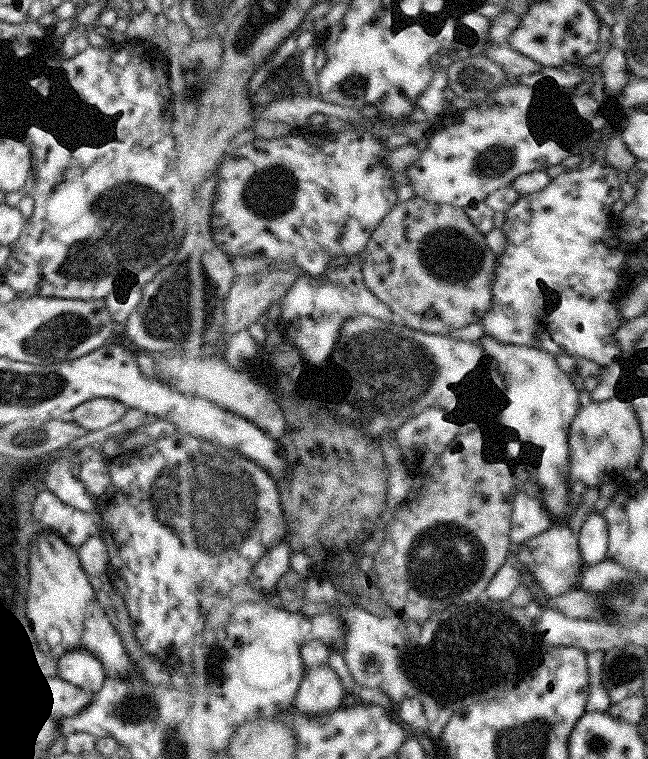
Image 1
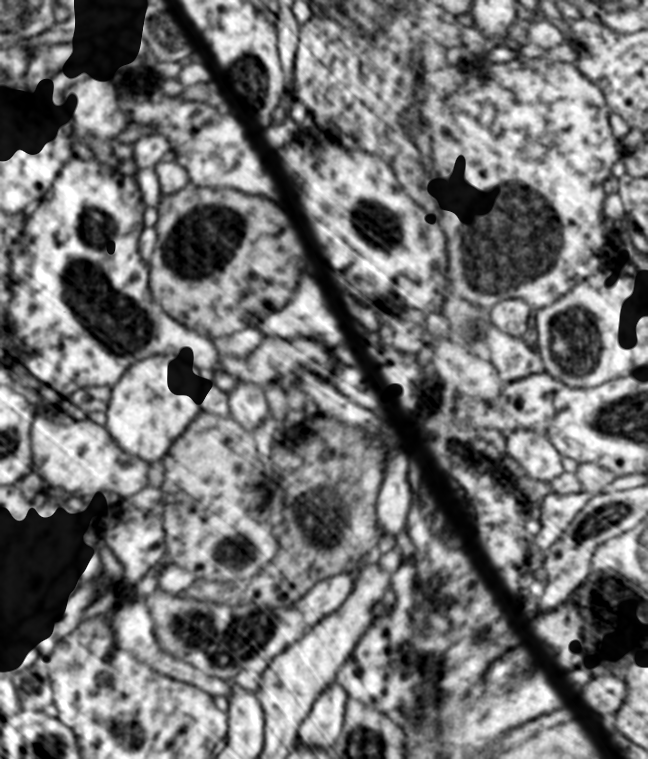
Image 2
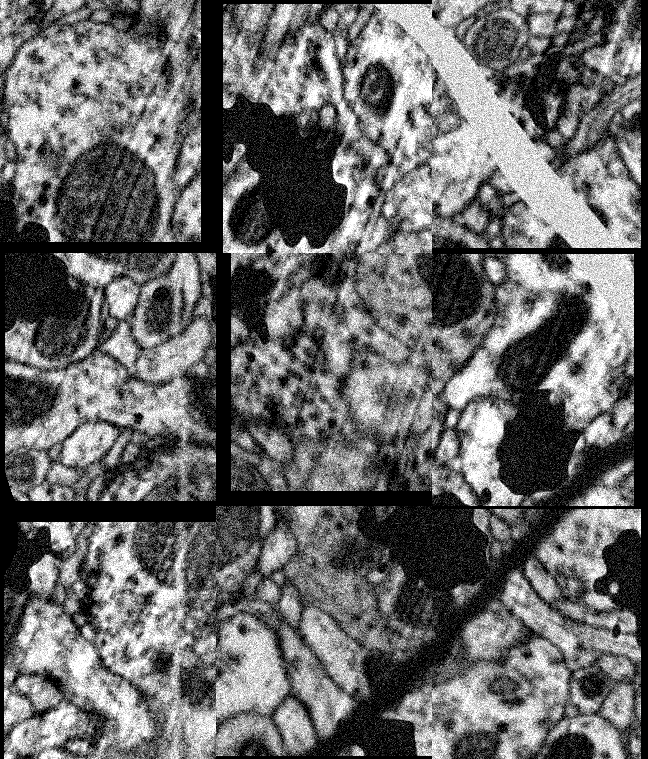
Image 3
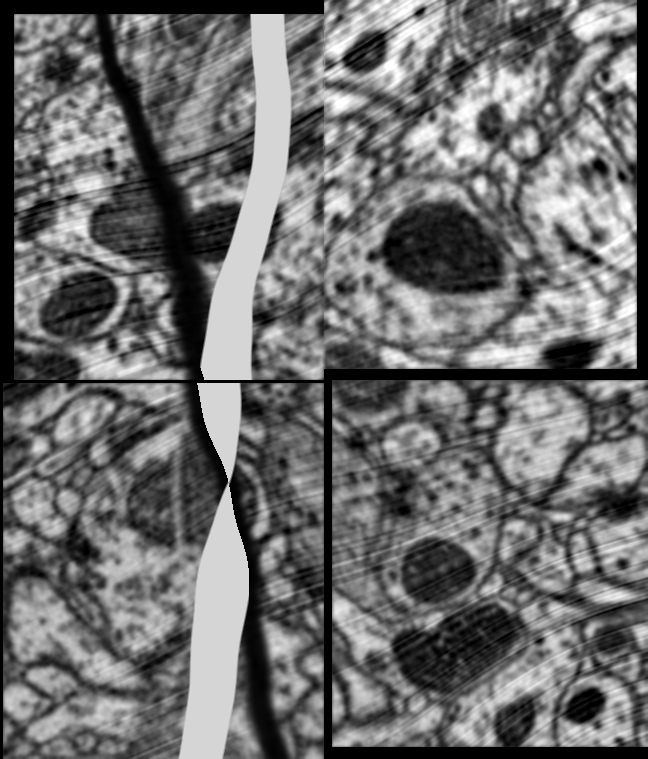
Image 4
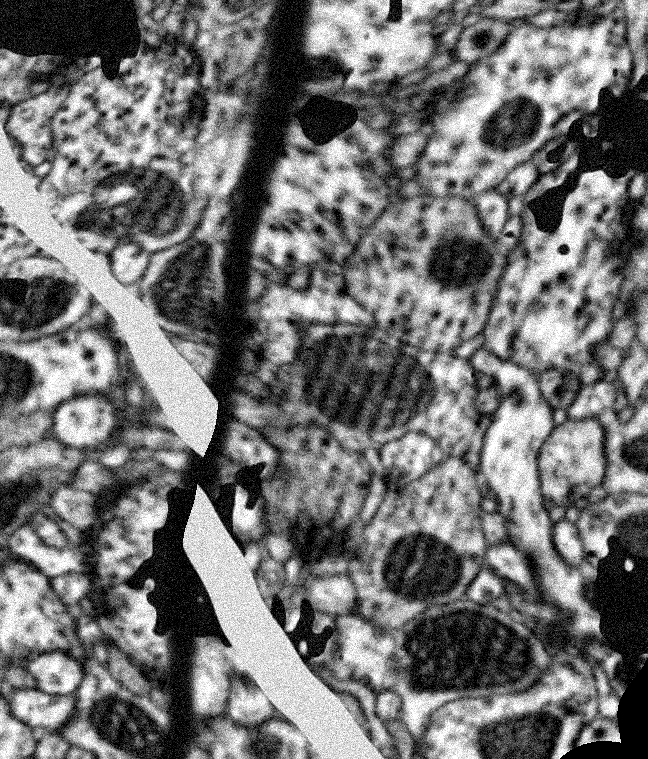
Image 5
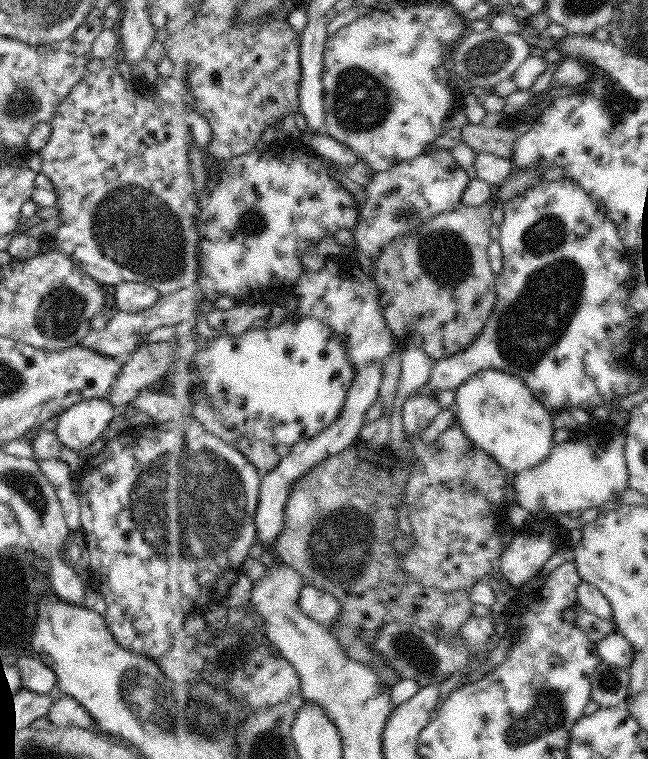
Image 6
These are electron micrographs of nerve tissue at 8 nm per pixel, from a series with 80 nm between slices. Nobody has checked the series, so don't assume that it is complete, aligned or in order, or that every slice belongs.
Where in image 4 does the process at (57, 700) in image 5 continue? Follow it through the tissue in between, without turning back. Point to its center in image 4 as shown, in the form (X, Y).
(21, 703)

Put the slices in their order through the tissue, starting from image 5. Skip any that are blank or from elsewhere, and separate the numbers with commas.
5, 1, 4, 3, 2, 6

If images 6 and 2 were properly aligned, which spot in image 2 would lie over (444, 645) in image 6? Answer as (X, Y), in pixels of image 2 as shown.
(215, 631)

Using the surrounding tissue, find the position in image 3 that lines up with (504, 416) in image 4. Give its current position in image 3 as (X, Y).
(469, 441)

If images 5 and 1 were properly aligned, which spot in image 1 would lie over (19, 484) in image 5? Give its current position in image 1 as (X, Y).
(44, 452)

